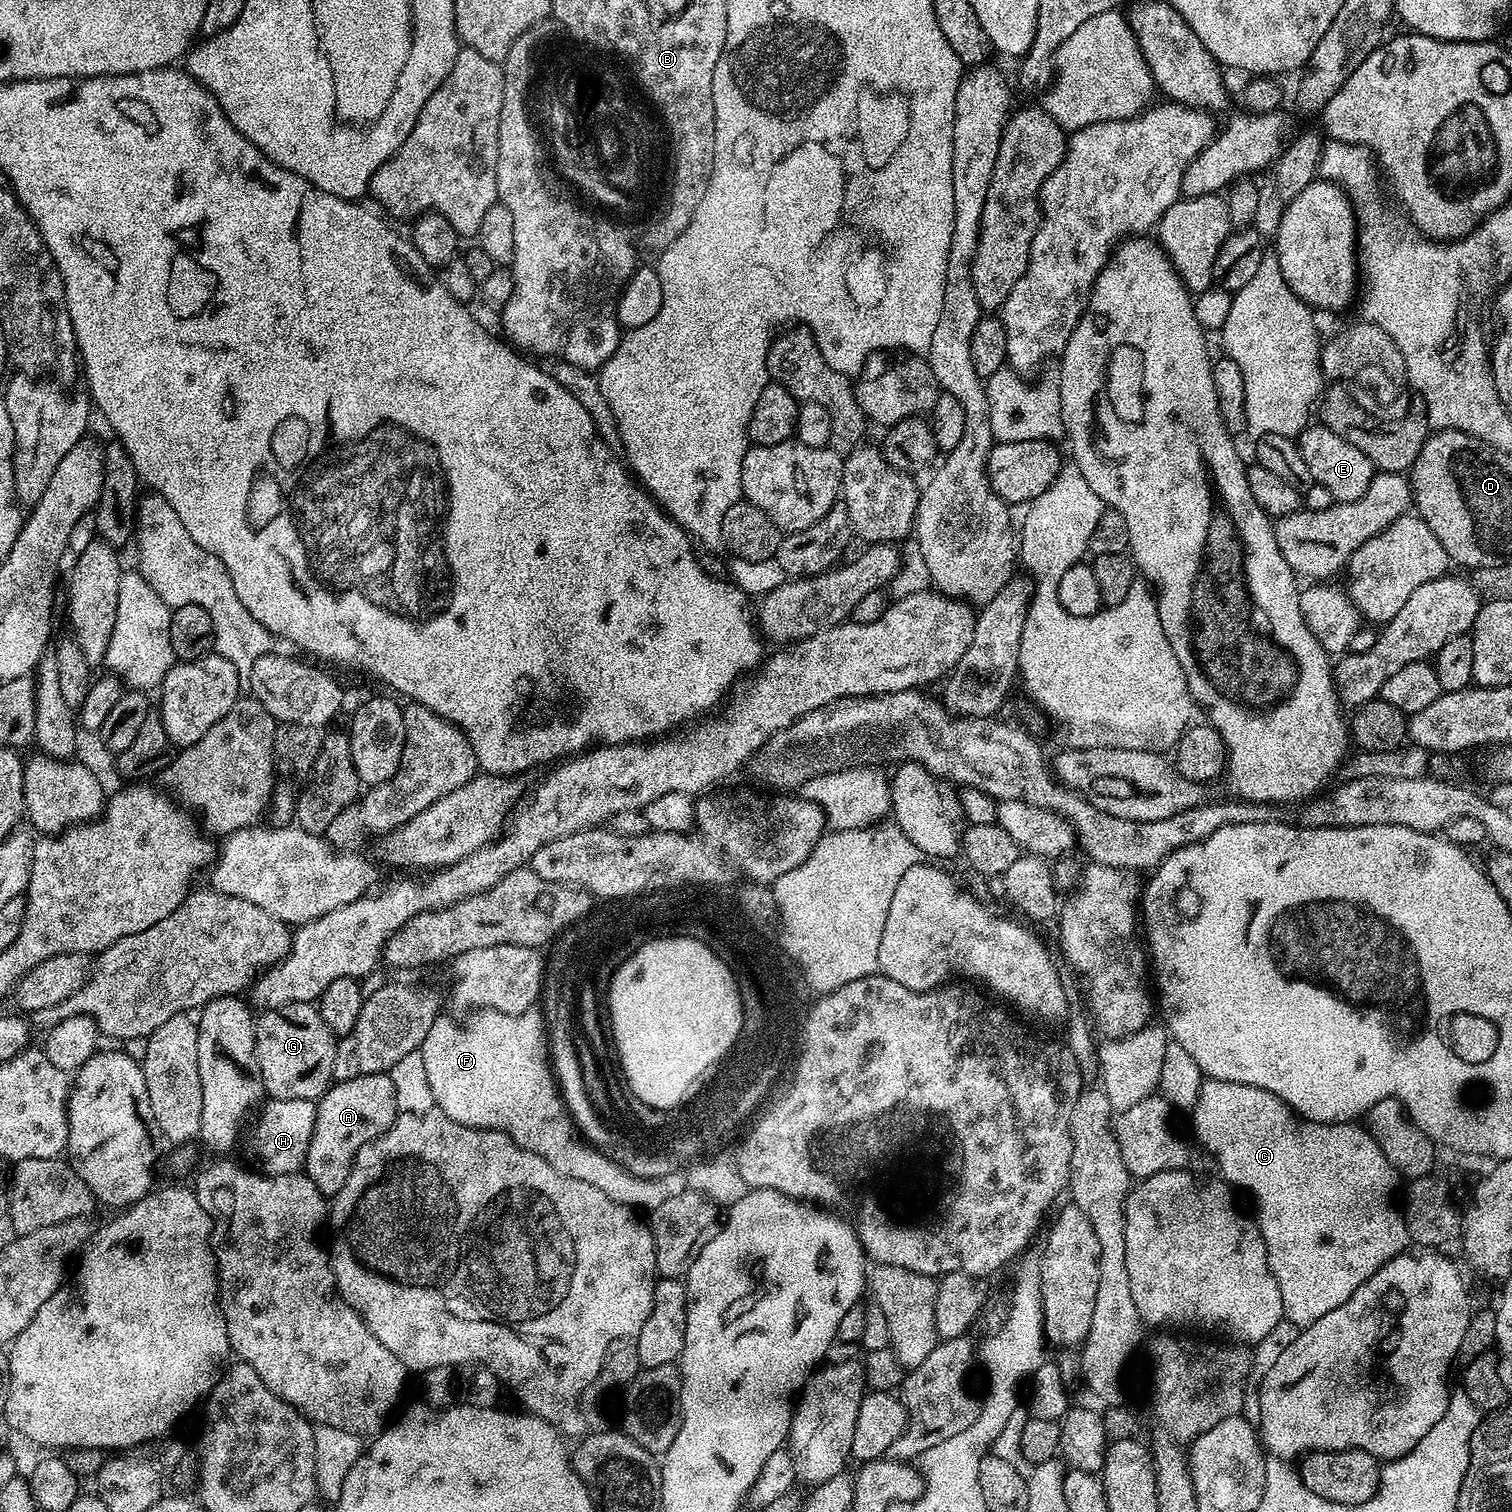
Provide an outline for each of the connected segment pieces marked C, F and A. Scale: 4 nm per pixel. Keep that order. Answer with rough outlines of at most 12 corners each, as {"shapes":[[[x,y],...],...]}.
{"shapes":[[[1205,1079],[1192,1128],[1256,1199],[1309,1328],[1409,1247],[1367,1127]],[[481,1008],[420,1047],[435,1107],[633,1210],[662,1206],[582,1138],[546,1020]],[[387,1071],[333,1083],[304,1159],[335,1198],[358,1150],[390,1130]]]}

